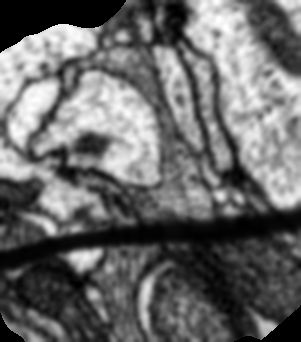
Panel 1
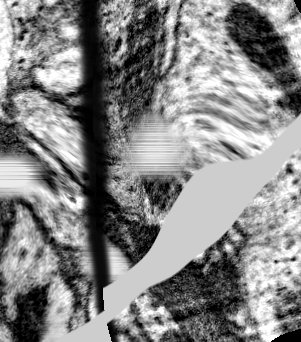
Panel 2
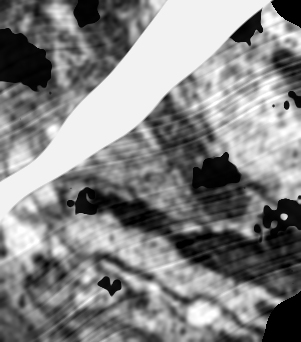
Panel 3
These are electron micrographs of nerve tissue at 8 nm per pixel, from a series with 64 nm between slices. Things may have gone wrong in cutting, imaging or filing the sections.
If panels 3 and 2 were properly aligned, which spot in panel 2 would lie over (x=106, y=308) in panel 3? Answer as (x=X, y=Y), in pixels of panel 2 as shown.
(x=67, y=239)

